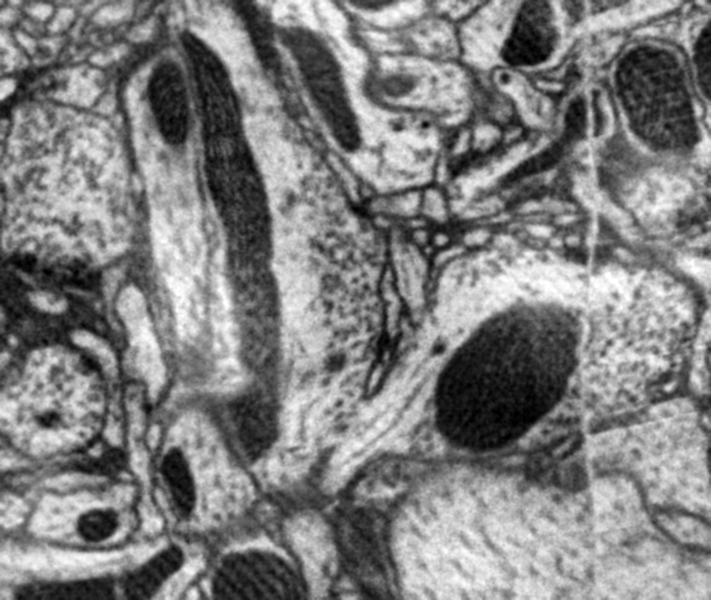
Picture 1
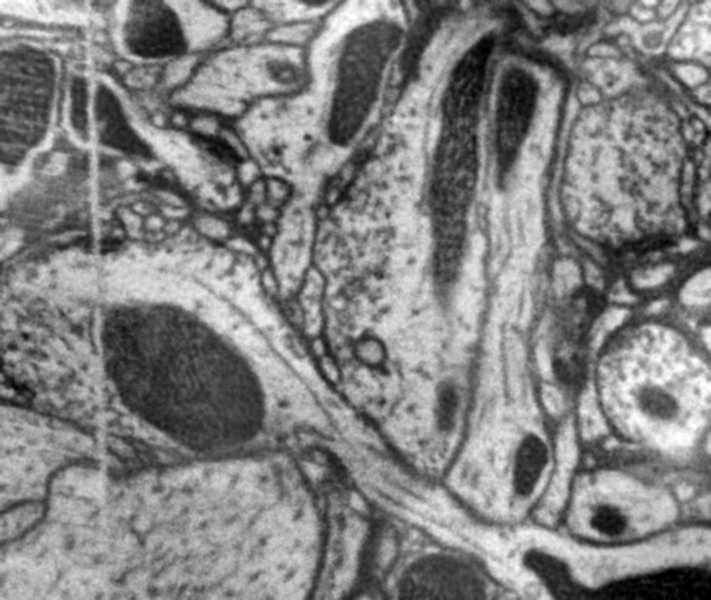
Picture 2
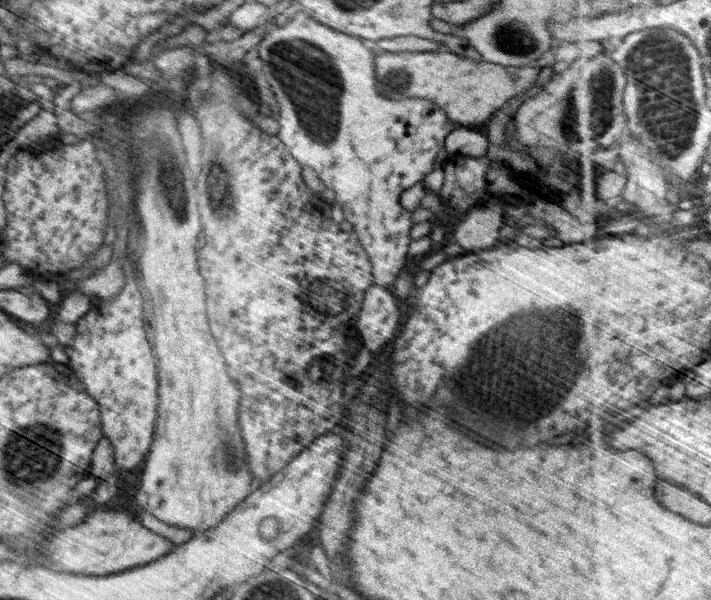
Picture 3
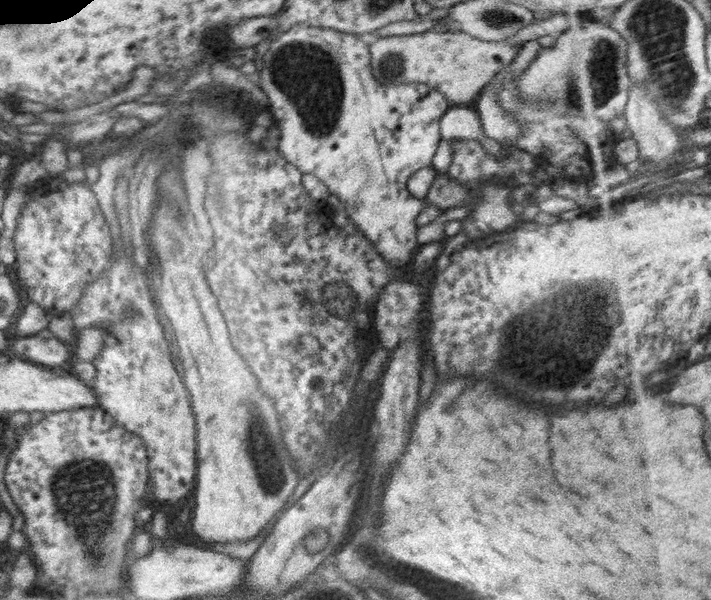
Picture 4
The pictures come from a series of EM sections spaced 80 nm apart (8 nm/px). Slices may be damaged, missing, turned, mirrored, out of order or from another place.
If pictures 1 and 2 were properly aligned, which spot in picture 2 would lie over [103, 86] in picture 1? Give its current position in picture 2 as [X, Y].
[587, 76]

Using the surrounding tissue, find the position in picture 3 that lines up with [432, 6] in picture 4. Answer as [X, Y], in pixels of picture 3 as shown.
[452, 24]

